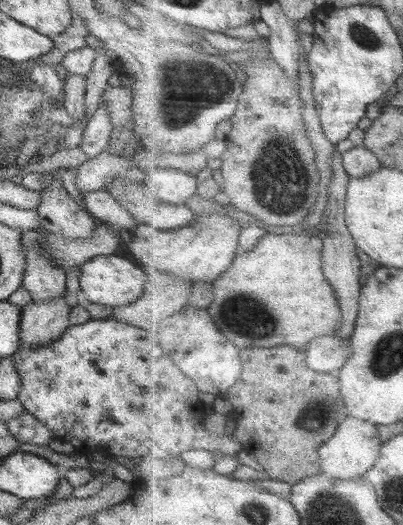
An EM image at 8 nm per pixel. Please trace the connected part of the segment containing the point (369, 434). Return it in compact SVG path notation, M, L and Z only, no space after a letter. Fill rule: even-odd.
M349 416L342 422L340 430L333 439L320 450L322 473L335 480L365 478L365 475L371 471L371 467L381 457L381 441L387 441L387 439L379 439L377 423Z

